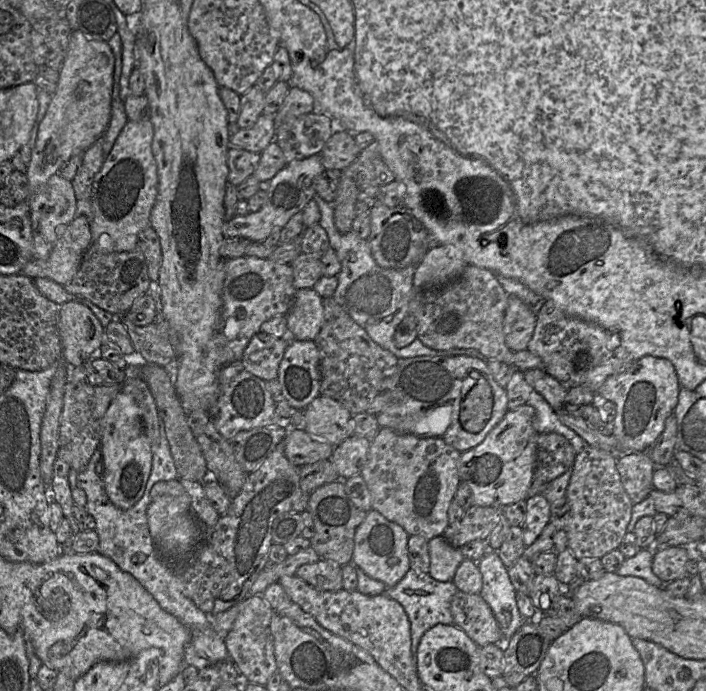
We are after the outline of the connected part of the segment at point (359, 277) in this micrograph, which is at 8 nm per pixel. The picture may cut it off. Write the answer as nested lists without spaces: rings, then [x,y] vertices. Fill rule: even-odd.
[[[317,193],[314,194],[313,200],[317,203],[321,213],[319,225],[326,231],[329,245],[334,249],[341,263],[341,270],[337,275],[338,285],[331,297],[358,325],[365,329],[376,344],[393,353],[398,359],[416,356],[467,355],[476,357],[487,364],[489,358],[476,349],[432,349],[424,345],[419,338],[405,347],[398,347],[394,342],[394,334],[399,323],[410,314],[413,277],[417,265],[400,269],[379,266],[372,256],[367,239],[360,238],[352,230],[346,233],[337,230],[334,223],[333,203],[326,202]]]

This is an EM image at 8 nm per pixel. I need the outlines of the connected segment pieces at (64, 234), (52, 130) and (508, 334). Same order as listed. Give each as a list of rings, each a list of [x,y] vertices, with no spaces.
[[[75,217],[68,226],[56,229],[58,239],[46,259],[31,259],[21,274],[31,279],[48,278],[64,286],[76,275],[83,256],[92,244],[89,220]]]
[[[79,30],[71,32],[68,49],[59,70],[57,88],[39,124],[35,145],[32,149],[32,158],[28,164],[26,175],[29,197],[32,191],[38,190],[52,175],[59,173],[72,156],[83,154],[105,133],[112,110],[113,66],[114,56],[108,42],[88,39]]]
[[[508,296],[503,331],[505,343],[511,351],[527,349],[534,333],[536,315],[520,298]]]

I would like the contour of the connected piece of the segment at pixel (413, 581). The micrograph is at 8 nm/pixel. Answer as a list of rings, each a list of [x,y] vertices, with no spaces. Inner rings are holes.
[[[409,569],[406,575],[393,587],[386,589],[384,595],[399,602],[410,621],[410,633],[411,633],[411,651],[413,655],[416,655],[416,651],[422,635],[436,624],[453,624],[453,617],[450,610],[451,600],[458,591],[453,581],[441,582],[434,579],[429,573],[417,573],[413,569]]]

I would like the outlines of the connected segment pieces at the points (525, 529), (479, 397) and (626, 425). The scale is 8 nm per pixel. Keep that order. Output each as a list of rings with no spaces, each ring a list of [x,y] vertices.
[[[529,495],[526,499],[526,516],[521,525],[524,544],[529,546],[540,536],[544,527],[550,521],[552,507],[542,495]]]
[[[479,380],[463,398],[460,404],[459,421],[464,430],[479,433],[492,415],[494,398],[486,380]]]
[[[652,355],[633,361],[619,373],[609,376],[597,390],[597,400],[608,400],[616,406],[613,435],[625,452],[646,452],[663,432],[666,419],[677,405],[680,383],[674,365],[666,358]]]

